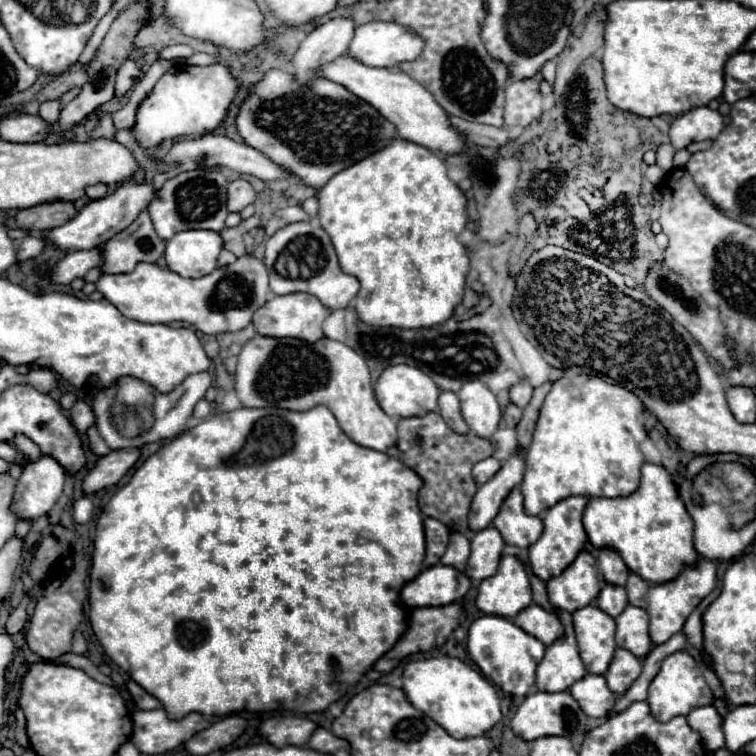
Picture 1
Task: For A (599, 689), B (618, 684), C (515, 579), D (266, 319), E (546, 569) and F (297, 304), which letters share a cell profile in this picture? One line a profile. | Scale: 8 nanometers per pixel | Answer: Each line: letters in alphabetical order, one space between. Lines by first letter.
A
B
C
D F
E

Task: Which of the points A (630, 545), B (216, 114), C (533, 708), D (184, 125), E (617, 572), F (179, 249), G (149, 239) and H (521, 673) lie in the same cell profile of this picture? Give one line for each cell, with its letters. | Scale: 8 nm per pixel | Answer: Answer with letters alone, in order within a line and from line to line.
A
B D
C
E
F
G
H

